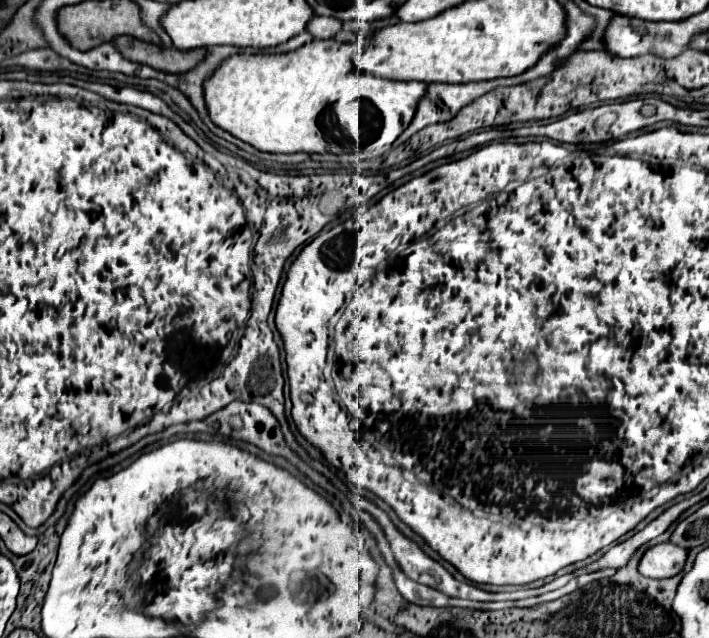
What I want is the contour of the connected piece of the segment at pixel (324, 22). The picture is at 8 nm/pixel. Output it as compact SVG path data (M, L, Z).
M314 16L306 28L314 38L334 38L342 30L342 22L336 18L326 16Z

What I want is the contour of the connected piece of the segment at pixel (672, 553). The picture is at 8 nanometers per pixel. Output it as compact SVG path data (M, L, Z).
M666 542L650 546L640 558L638 568L640 574L646 578L670 578L682 570L684 560L686 560L686 550Z

